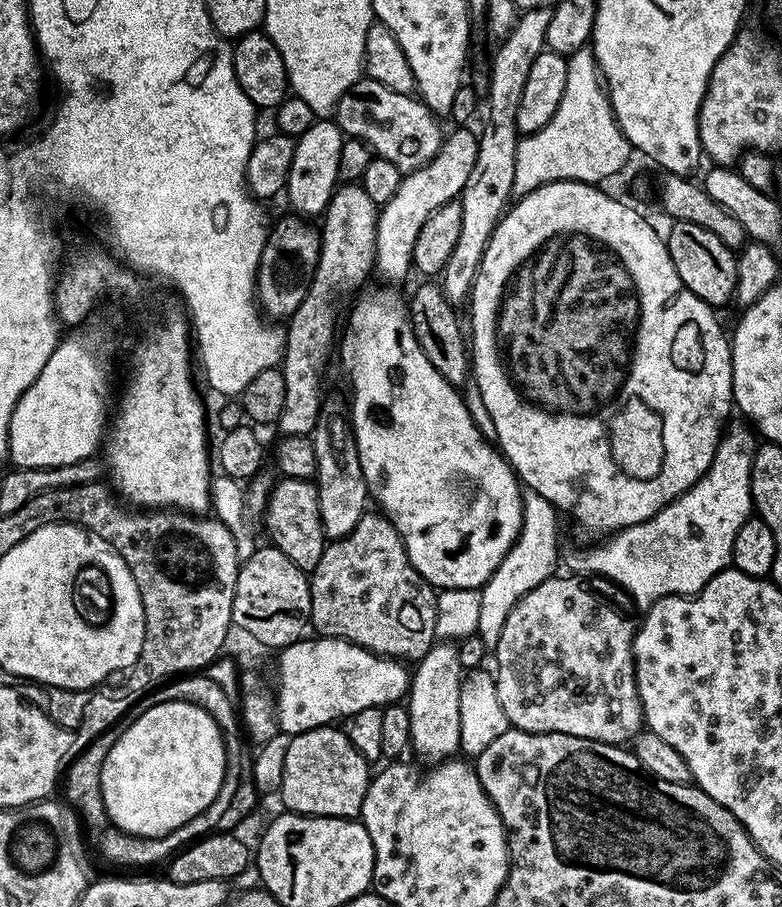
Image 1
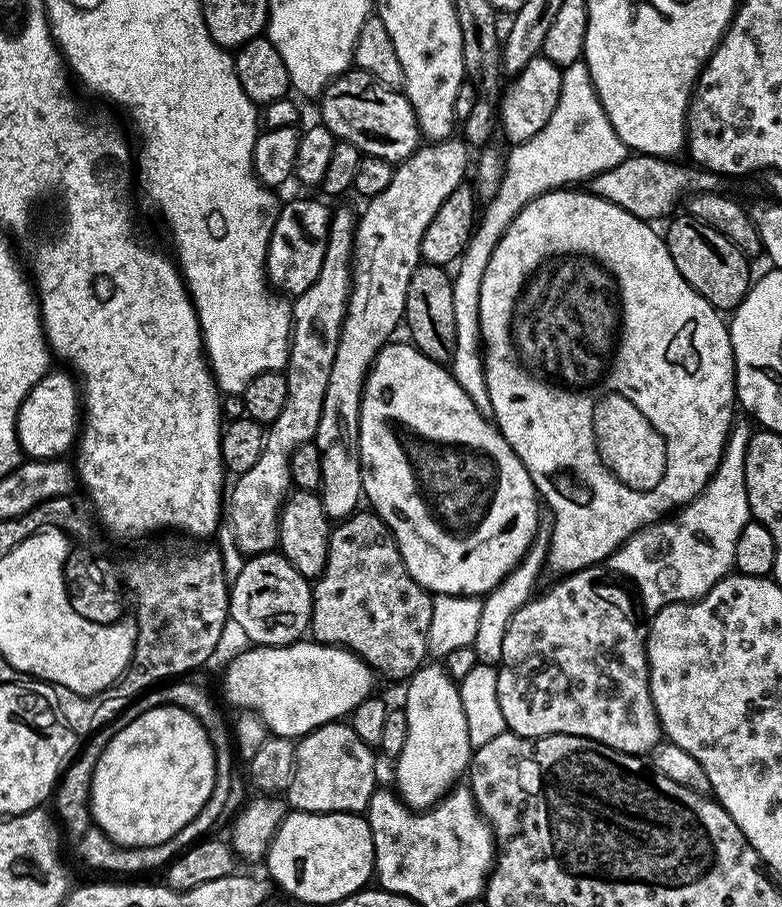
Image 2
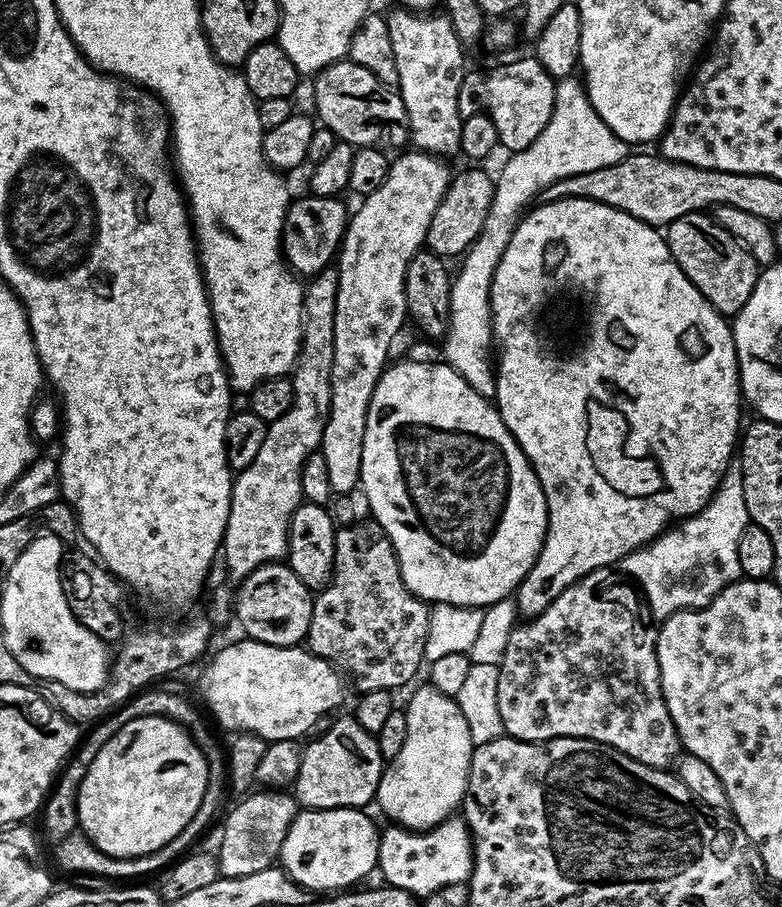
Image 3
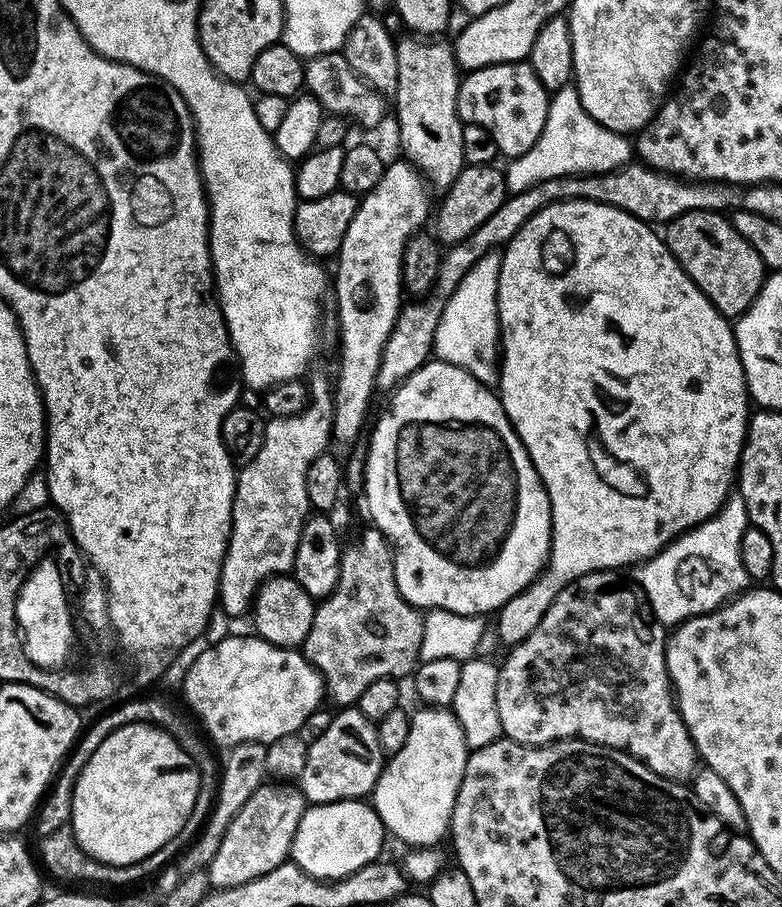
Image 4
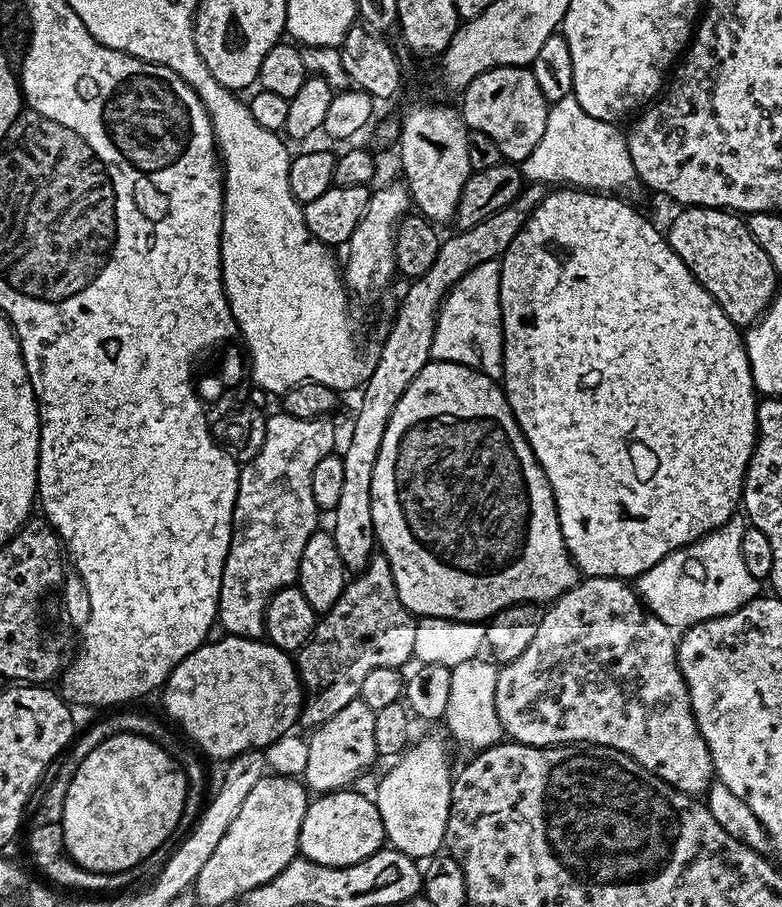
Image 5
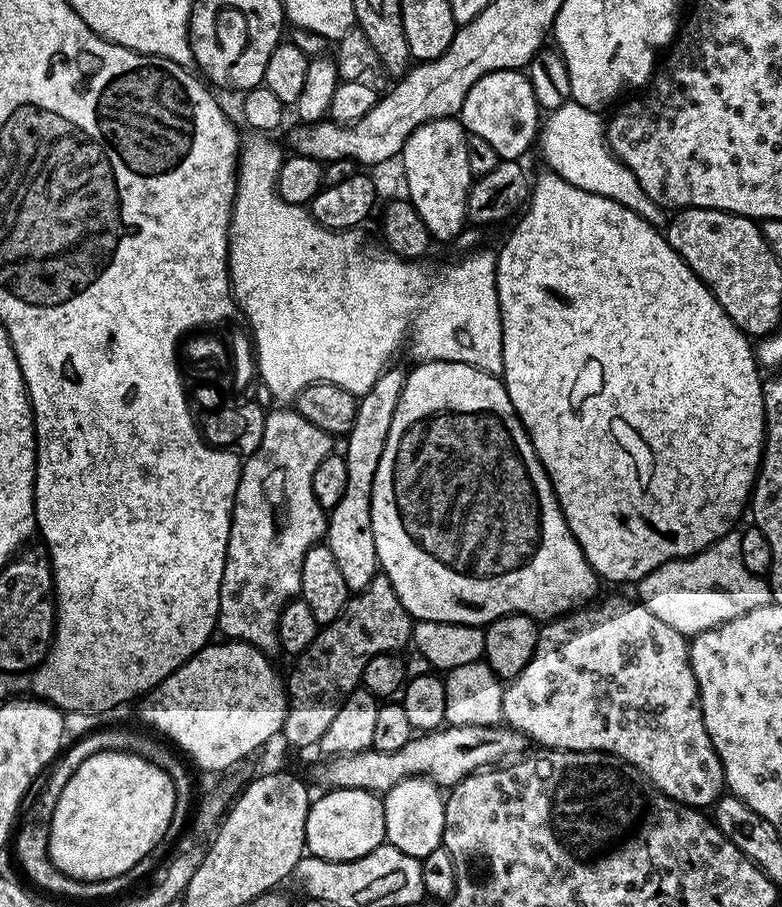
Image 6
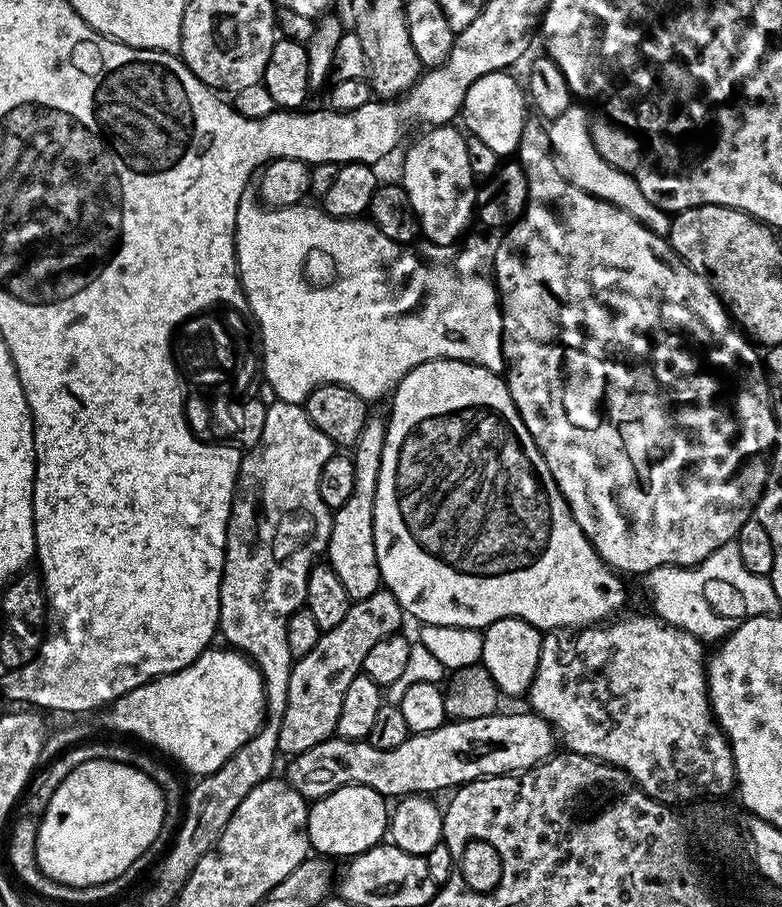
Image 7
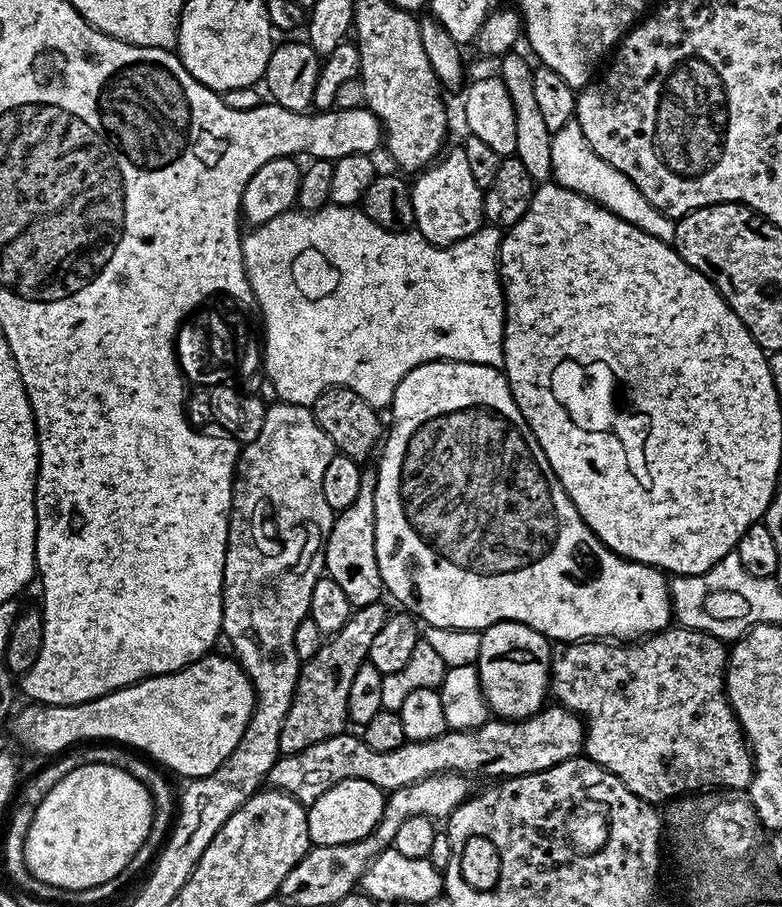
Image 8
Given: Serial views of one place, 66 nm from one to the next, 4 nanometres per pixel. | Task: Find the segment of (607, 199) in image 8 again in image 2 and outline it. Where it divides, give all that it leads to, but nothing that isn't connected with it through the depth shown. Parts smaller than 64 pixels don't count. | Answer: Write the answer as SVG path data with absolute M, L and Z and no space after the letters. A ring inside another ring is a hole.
M583 59L562 69L562 90L558 94L558 106L554 106L554 114L550 114L550 122L546 122L534 138L512 144L510 150L512 153L507 153L503 161L504 176L497 193L487 203L488 210L485 214L483 211L483 219L485 216L501 222L513 220L534 198L565 186L579 185L576 184L579 180L587 182L602 170L618 166L618 162L630 154L610 118L606 118L606 110L602 110L602 102Z

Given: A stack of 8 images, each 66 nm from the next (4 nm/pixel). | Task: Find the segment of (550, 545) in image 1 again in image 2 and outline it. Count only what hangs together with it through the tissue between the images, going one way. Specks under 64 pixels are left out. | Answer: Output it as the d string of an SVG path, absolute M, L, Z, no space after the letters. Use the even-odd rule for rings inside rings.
M542 522L537 528L536 536L527 554L520 560L520 564L502 580L498 587L489 592L483 599L484 604L481 613L481 621L478 622L478 629L475 635L473 648L479 663L499 665L502 656L502 641L505 637L506 626L510 618L527 604L535 593L535 586L541 570L547 565L548 544L551 540L551 525Z

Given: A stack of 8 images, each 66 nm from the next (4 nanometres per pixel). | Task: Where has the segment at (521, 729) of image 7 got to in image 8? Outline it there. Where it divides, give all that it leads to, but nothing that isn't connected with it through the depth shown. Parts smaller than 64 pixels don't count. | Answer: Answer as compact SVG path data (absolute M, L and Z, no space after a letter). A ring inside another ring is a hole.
M545 706L524 720L489 718L471 732L446 730L433 740L414 740L385 752L366 746L359 735L351 736L351 731L345 730L334 738L306 746L301 752L281 755L266 780L273 789L290 794L307 806L326 794L326 790L338 786L338 782L347 780L370 782L387 794L438 772L459 772L469 778L525 776L550 770L550 766L558 766L581 755L585 731L581 717L559 706Z

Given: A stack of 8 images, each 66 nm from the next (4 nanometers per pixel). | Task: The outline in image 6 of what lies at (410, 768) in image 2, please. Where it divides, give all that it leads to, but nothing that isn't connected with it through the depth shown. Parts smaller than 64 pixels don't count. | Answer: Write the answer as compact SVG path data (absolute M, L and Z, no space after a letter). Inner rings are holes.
M405 776L398 786L383 793L387 843L393 844L402 854L422 858L441 847L443 816L446 796L437 785L423 776ZM441 792L441 793L440 793Z

